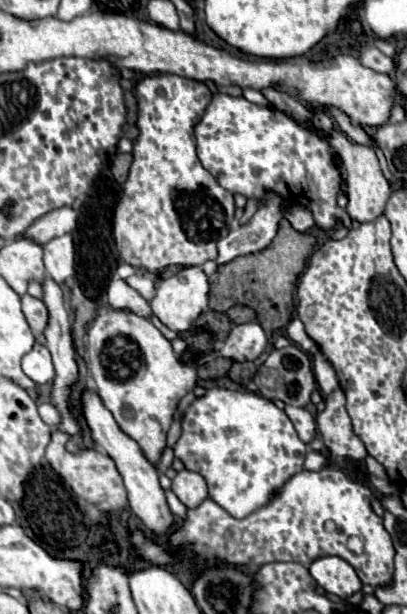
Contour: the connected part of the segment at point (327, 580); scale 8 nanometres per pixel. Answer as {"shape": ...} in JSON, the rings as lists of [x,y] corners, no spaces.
{"shape":[[[320,557],[308,569],[316,583],[330,595],[352,597],[362,589],[354,567],[340,557]]]}

